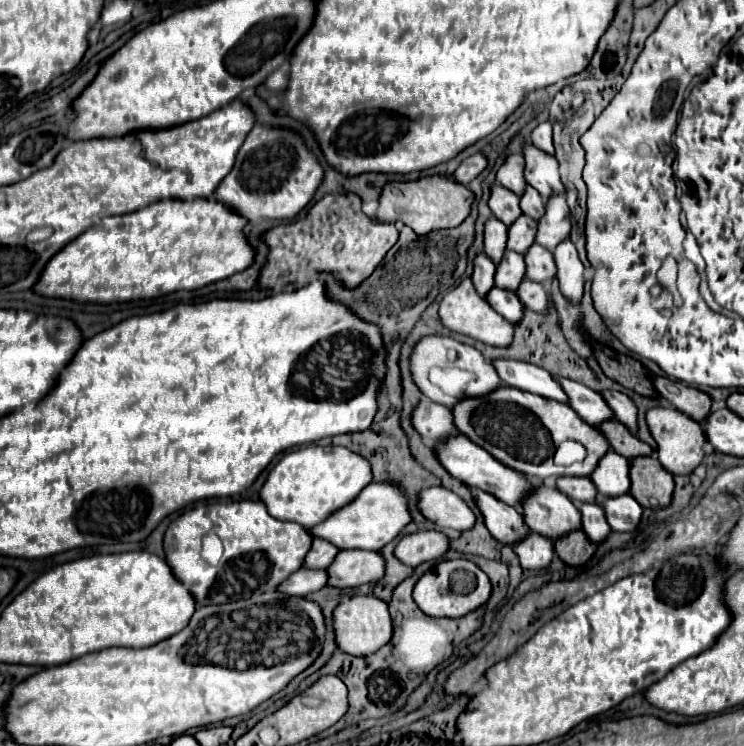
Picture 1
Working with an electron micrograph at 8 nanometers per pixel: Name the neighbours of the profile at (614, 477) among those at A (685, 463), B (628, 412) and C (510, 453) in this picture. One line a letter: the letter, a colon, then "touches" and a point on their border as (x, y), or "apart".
A: apart
B: apart
C: touches (598, 463)

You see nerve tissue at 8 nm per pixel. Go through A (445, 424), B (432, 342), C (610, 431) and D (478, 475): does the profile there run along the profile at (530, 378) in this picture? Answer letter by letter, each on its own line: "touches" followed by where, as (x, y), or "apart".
A: apart
B: touches (496, 373)
C: apart
D: apart

